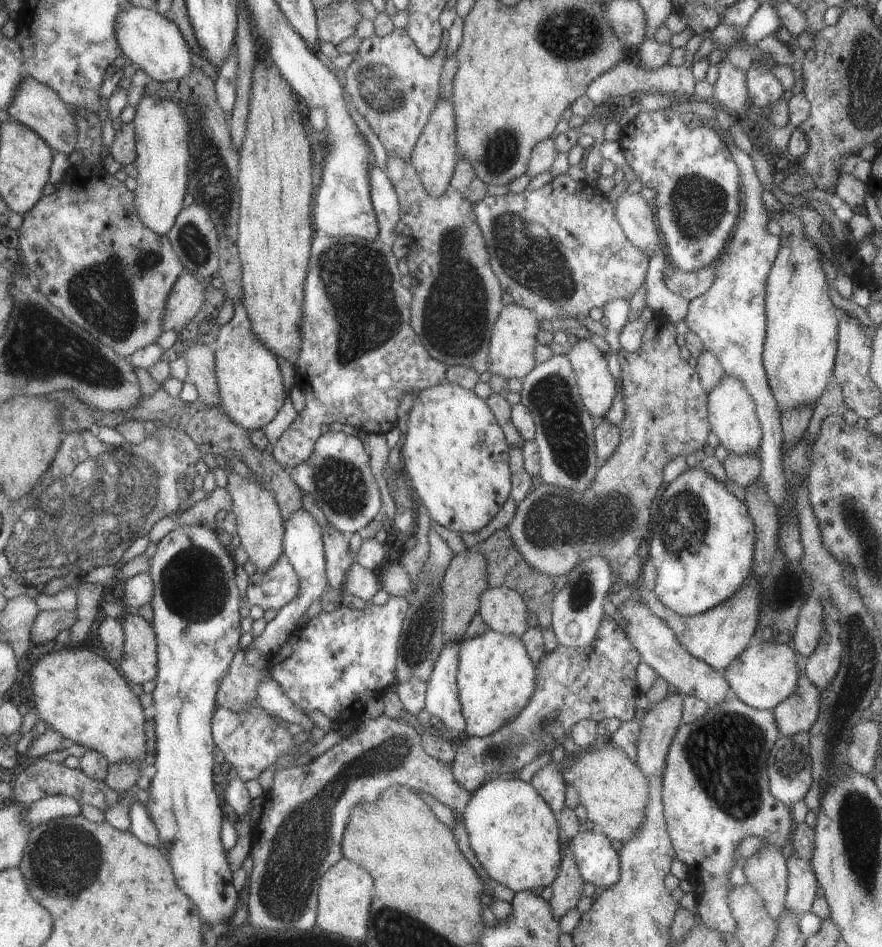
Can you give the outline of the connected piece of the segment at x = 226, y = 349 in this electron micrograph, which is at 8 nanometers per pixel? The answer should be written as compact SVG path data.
M233 303L234 315L217 331L214 351L214 373L218 386L220 406L224 413L247 432L263 428L287 397L276 356L251 330L251 323L241 303Z

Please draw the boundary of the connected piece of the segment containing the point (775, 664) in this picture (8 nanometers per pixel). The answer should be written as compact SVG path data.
M755 638L721 671L734 696L759 710L775 708L793 692L798 679L792 647L771 641L757 641Z

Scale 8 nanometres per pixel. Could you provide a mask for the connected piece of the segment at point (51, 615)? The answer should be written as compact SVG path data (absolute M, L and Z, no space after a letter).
M76 609L74 611L39 611L30 628L29 642L36 646L53 640L59 631L69 629L75 622Z

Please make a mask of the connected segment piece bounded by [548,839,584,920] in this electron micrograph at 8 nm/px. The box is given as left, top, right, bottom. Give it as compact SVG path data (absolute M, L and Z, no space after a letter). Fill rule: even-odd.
M570 839L567 840L565 848L560 854L560 867L555 880L550 884L552 895L548 903L557 920L570 908L576 906L582 897L581 888L584 884L569 842Z

